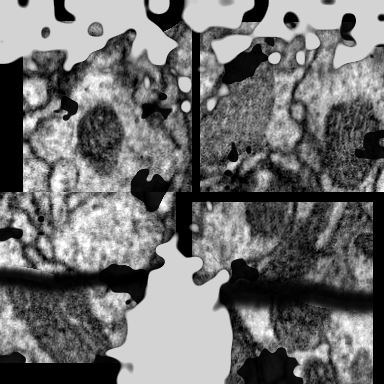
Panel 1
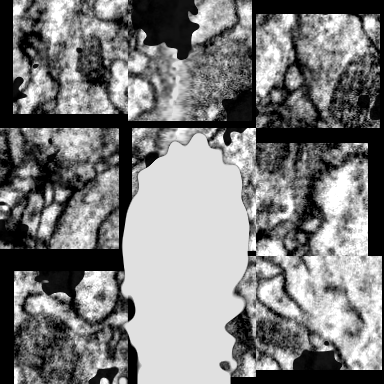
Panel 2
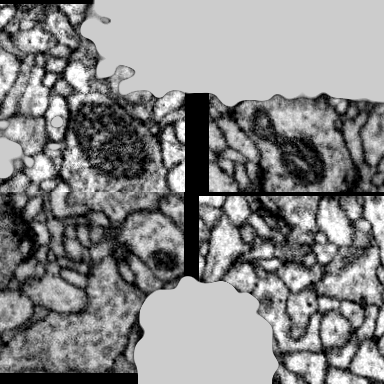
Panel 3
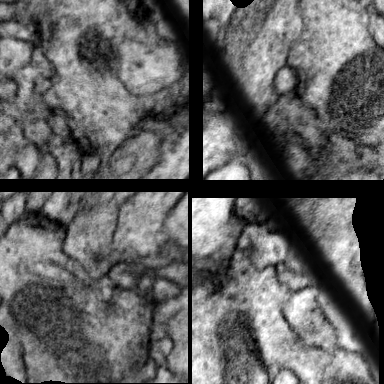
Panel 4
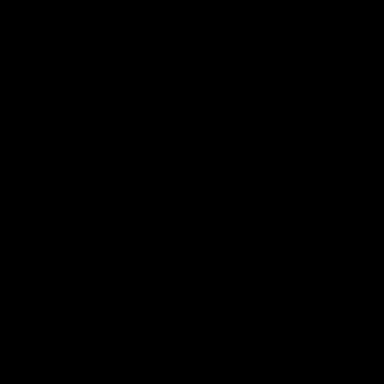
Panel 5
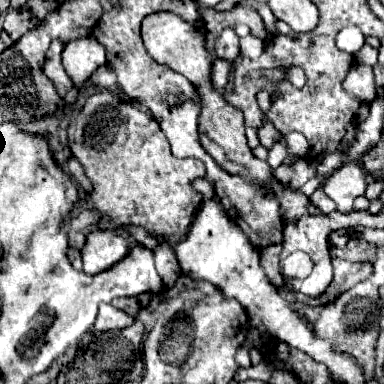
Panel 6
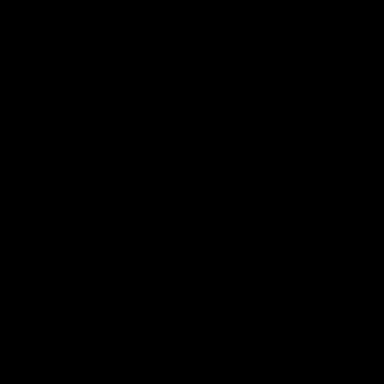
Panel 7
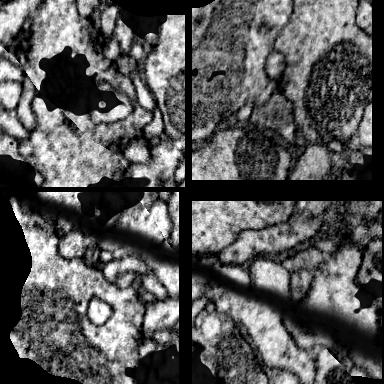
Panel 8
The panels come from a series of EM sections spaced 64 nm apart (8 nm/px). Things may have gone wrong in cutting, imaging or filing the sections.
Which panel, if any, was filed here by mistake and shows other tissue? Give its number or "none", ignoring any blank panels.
3

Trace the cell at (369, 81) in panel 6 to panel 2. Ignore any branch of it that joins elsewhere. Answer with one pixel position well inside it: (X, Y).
(44, 89)

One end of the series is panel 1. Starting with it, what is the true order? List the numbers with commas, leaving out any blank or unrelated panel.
1, 8, 4, 2, 6

